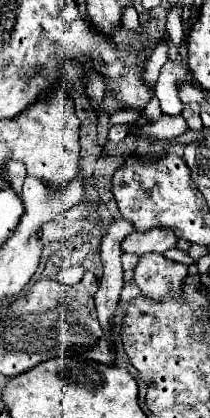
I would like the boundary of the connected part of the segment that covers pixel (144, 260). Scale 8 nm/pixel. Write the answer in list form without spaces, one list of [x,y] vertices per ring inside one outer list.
[[[162,253],[140,255],[134,269],[134,283],[140,293],[150,299],[164,299],[166,295],[178,295],[182,291],[182,279],[186,279],[188,267],[166,259]]]

